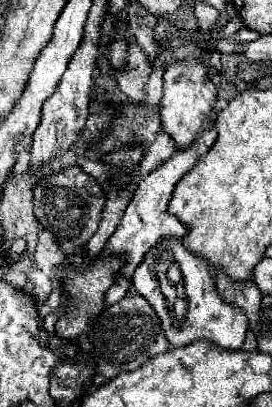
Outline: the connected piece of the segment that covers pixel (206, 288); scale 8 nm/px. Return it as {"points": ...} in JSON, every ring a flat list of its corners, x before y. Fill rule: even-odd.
{"points":[[167,237,151,247,135,269,133,287,151,301,161,317,163,333,173,347,183,347,199,339,207,339,223,349,239,349,243,345,249,319,241,307,223,301,213,279,211,263,185,249,181,239]]}

